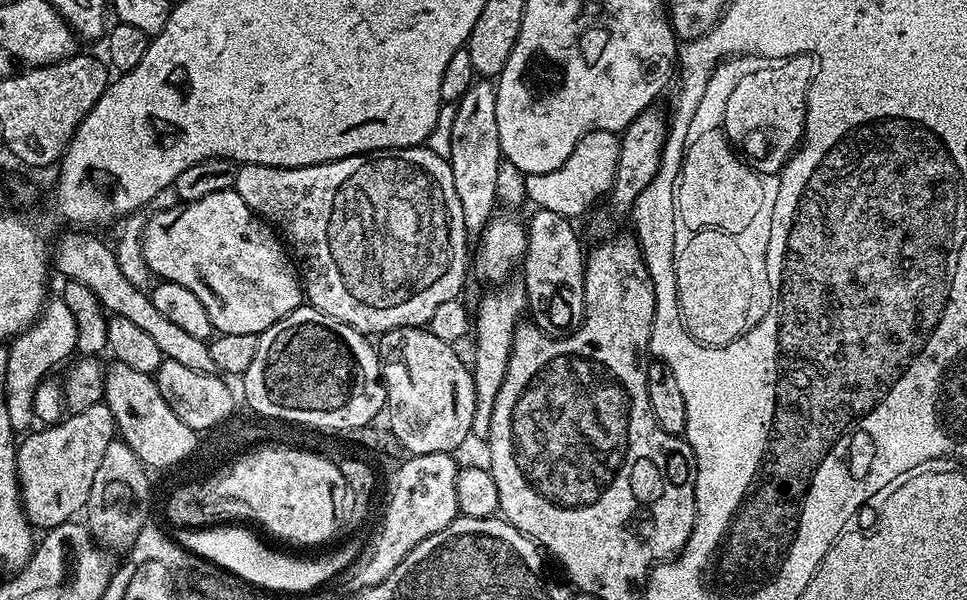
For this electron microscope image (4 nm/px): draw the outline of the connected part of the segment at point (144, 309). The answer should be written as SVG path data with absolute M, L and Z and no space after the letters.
M80 230L64 235L52 250L53 267L69 281L87 286L94 294L101 307L111 315L124 317L139 326L157 343L161 355L199 372L215 371L213 359L210 356L208 343L205 340L193 338L186 330L179 329L174 322L167 321L155 309L151 297L141 288L127 281L118 267L115 251L108 247L96 235Z

